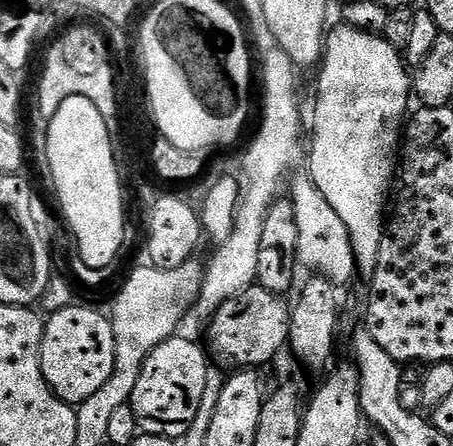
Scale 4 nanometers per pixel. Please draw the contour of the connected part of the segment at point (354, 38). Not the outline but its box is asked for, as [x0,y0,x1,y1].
[309,22,413,278]

